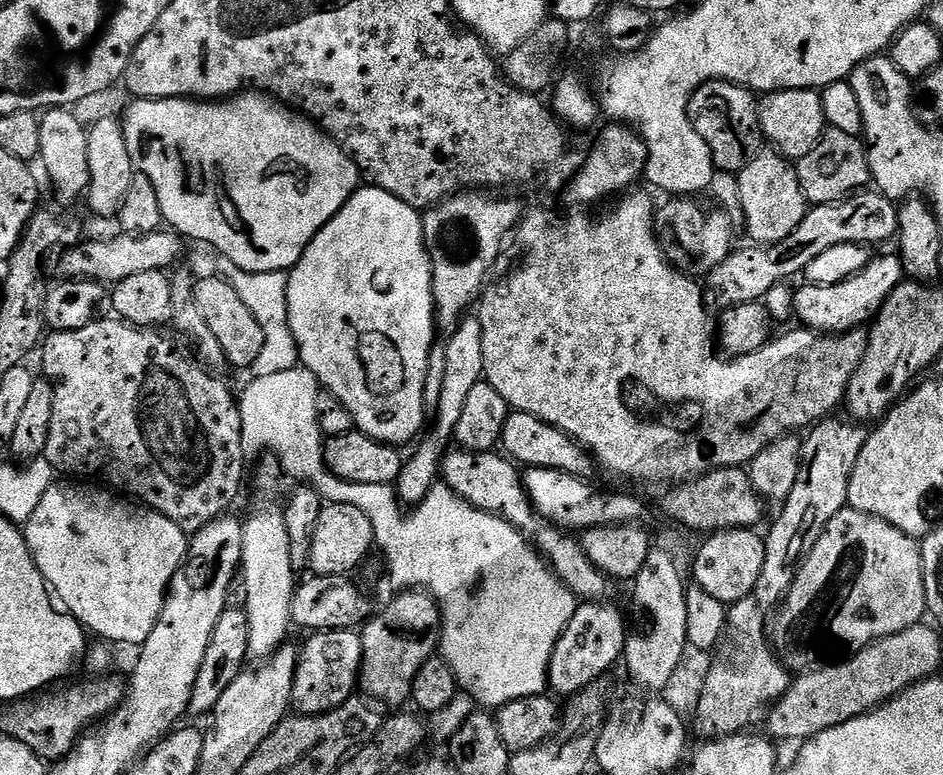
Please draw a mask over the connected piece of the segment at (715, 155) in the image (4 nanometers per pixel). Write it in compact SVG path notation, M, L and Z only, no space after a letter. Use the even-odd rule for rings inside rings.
M711 80L698 91L692 93L688 100L688 118L690 128L704 139L703 147L711 152L712 160L721 173L739 174L741 170L762 150L765 143L764 132L760 129L760 105L751 88L743 88L729 80Z

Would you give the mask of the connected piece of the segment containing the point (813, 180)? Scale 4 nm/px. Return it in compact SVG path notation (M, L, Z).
M828 128L824 136L806 154L806 158L795 161L798 182L802 186L802 194L809 205L837 204L849 200L857 192L867 189L872 184L872 171L868 161L868 149L860 136L842 134L842 130Z

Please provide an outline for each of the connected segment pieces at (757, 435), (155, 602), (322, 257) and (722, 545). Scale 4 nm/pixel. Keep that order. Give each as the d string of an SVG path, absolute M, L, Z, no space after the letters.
M636 191L621 195L613 203L617 204L605 216L587 216L584 213L587 211L584 210L572 210L569 216L559 216L558 213L547 212L544 208L530 213L529 216L527 213L516 225L504 251L492 265L492 281L485 283L484 291L478 297L484 380L494 386L494 390L498 390L502 398L506 398L509 409L534 414L534 418L542 418L542 422L562 430L576 443L587 448L593 461L599 467L601 464L606 471L613 472L624 480L649 480L652 484L660 484L663 480L688 482L719 468L751 465L753 458L766 446L770 446L770 442L800 430L796 428L807 429L835 413L832 411L839 404L841 407L842 401L847 397L850 378L854 370L858 370L864 357L868 332L857 330L825 334L800 326L797 327L797 332L788 332L785 336L777 335L758 350L754 350L754 354L725 358L718 351L718 328L714 323L714 316L708 313L708 308L704 305L705 289L701 285L699 288L686 273L679 272L664 257L664 248L657 239L652 200L646 193Z
M53 482L50 490L42 494L38 510L34 510L27 524L23 525L22 531L30 554L55 599L93 637L101 636L116 644L143 646L164 608L168 583L188 554L189 537L179 524L161 512L153 512L139 503L129 502L107 487L93 486L88 482L64 483L68 484Z
M357 187L352 197L342 206L342 210L338 210L335 218L312 239L310 246L306 246L300 261L288 272L288 313L290 330L300 351L300 364L313 372L314 378L323 391L334 394L334 398L338 398L338 402L342 402L342 406L350 410L353 425L359 431L383 444L397 446L405 446L404 444L408 443L411 445L421 435L420 427L426 419L424 383L428 373L428 363L434 351L432 343L435 342L436 336L438 337L438 325L436 299L432 293L432 263L424 245L424 221L417 209L402 202L402 198L394 198L394 194L386 194L386 190L381 188Z
M726 528L713 532L708 540L696 552L696 561L690 568L690 576L695 587L706 594L718 598L726 606L737 604L750 590L754 590L754 582L758 582L758 574L762 574L762 562L766 558L764 549L765 537L759 531L750 528Z

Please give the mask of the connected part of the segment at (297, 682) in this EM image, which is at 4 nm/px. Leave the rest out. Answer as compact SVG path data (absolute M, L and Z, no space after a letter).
M314 632L307 637L296 660L296 673L292 687L292 708L306 716L321 716L335 708L341 708L357 691L362 662L360 632Z

